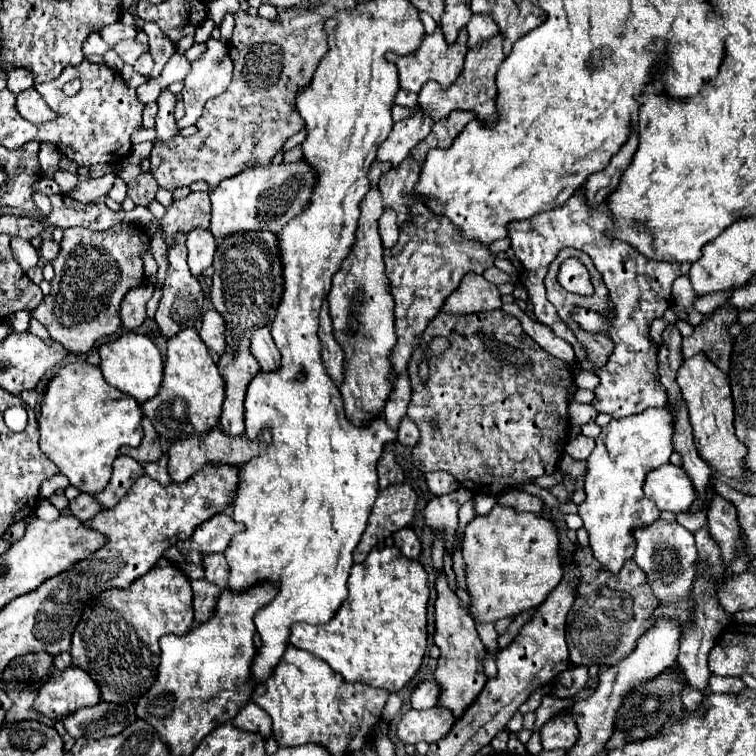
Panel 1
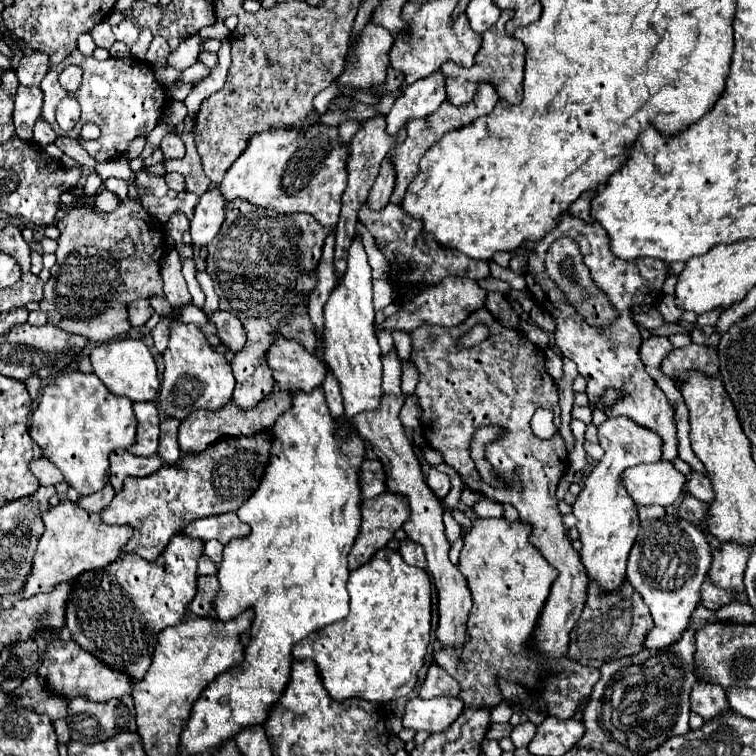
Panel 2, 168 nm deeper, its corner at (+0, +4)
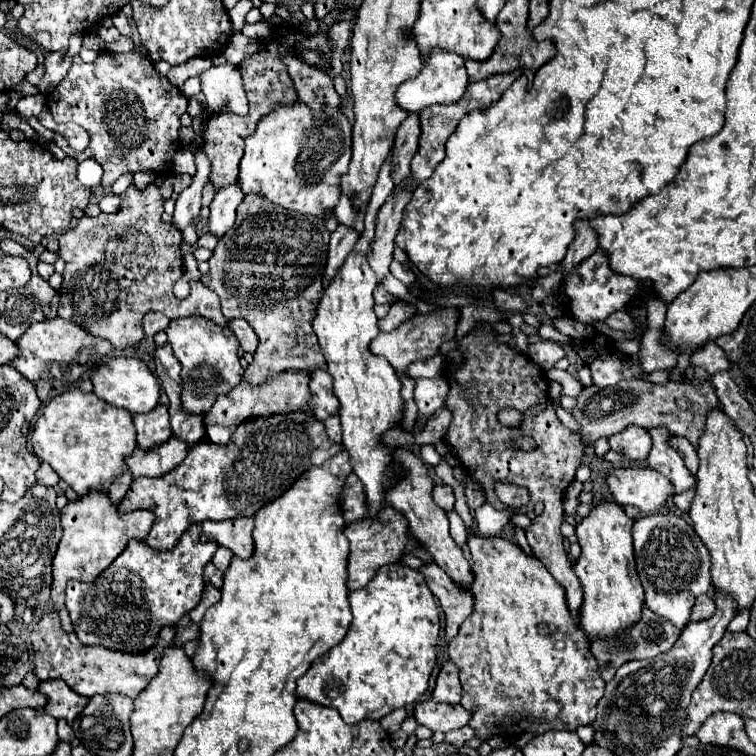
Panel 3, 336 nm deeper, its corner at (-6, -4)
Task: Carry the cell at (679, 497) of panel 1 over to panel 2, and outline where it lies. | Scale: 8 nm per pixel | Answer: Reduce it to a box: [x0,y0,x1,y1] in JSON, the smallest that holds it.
[621,462,685,506]

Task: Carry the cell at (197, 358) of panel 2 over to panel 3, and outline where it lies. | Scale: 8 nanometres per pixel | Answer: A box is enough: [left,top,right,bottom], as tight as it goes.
[165,316,241,414]

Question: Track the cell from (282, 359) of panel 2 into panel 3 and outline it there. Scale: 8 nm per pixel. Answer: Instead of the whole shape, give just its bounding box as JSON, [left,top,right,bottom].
[310,369,339,422]

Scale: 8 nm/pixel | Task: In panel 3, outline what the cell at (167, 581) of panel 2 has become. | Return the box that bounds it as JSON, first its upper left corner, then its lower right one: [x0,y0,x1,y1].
[67,526,217,654]

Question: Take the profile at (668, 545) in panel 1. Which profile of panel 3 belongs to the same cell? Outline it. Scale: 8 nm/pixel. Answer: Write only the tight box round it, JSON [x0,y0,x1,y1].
[633,514,709,630]

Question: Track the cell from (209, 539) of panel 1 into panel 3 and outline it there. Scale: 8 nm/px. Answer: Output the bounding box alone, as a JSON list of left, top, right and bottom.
[201,518,253,558]

